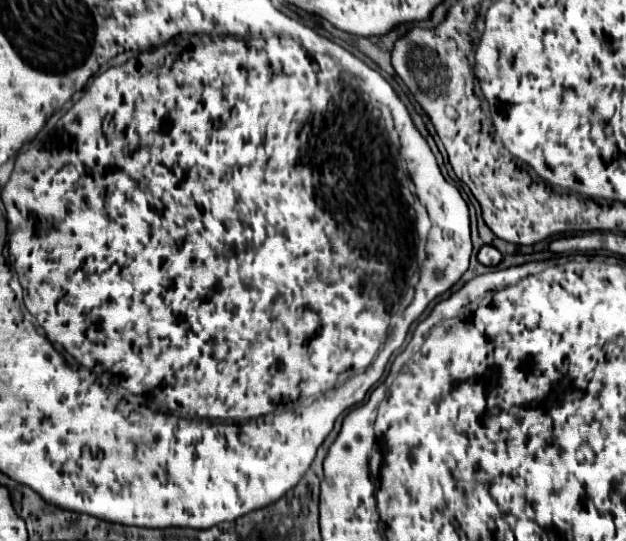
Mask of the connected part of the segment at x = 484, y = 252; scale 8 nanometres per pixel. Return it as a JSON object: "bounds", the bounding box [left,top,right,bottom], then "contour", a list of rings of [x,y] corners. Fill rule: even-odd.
{"bounds":[478,245,502,267],"contour":[[[484,245],[484,247],[478,251],[478,261],[480,261],[482,265],[486,265],[486,267],[496,267],[496,265],[500,263],[500,259],[502,259],[500,251],[498,251],[496,247],[492,247],[492,245]]]}

